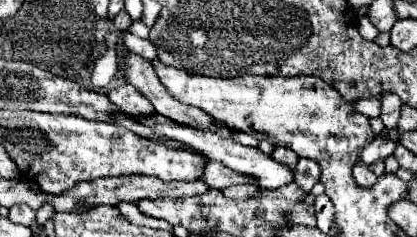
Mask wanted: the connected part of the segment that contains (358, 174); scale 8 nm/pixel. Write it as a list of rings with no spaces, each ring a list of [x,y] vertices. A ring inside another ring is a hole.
[[[356,161],[354,164],[353,177],[358,185],[360,185],[360,187],[364,187],[364,189],[370,189],[370,187],[378,181],[378,177],[376,177],[368,167],[360,165],[360,161]]]

